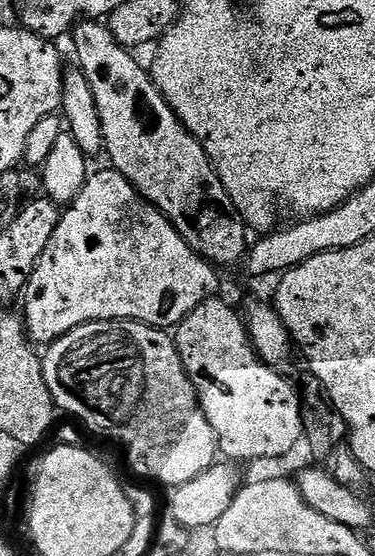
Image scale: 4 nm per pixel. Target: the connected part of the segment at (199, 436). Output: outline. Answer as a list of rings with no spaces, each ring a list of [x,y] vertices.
[[[104,319],[98,323],[88,323],[71,329],[71,333],[48,344],[46,351],[49,352],[44,352],[41,372],[45,374],[47,389],[51,393],[54,404],[60,410],[62,407],[67,414],[82,419],[95,434],[106,435],[109,439],[118,439],[129,450],[129,463],[139,474],[146,475],[147,478],[154,479],[157,483],[166,483],[166,488],[172,489],[199,477],[199,473],[203,473],[218,462],[217,438],[199,405],[197,391],[194,390],[193,383],[189,380],[189,374],[185,372],[185,366],[177,352],[174,336],[168,330],[160,327],[148,327],[146,323],[136,323],[130,319]]]

